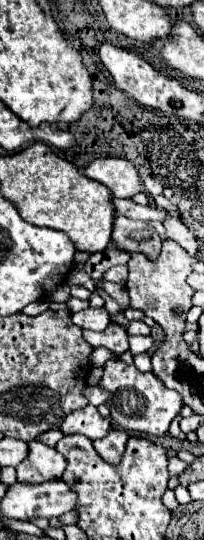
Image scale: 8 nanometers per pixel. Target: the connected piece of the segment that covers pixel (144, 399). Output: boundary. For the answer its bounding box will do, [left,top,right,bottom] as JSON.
[98,359,184,435]

